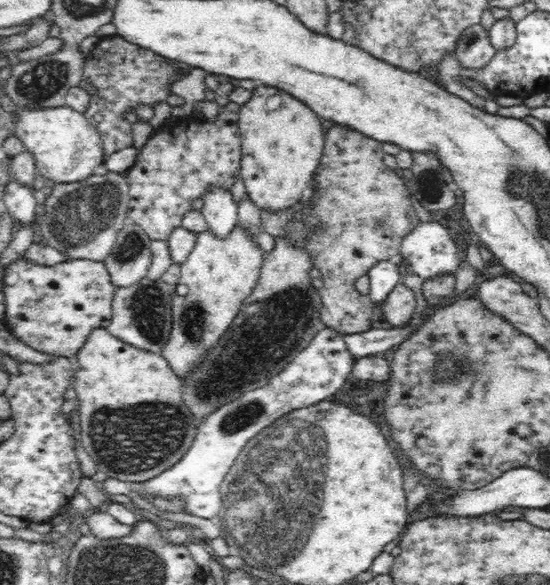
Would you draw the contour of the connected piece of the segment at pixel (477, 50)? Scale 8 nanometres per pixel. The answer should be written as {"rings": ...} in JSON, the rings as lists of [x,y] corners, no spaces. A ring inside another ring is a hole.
{"rings":[[[481,24],[467,28],[462,33],[456,48],[456,58],[462,67],[475,66],[475,68],[480,68],[485,66],[496,52],[496,49],[491,45],[488,32]]]}

